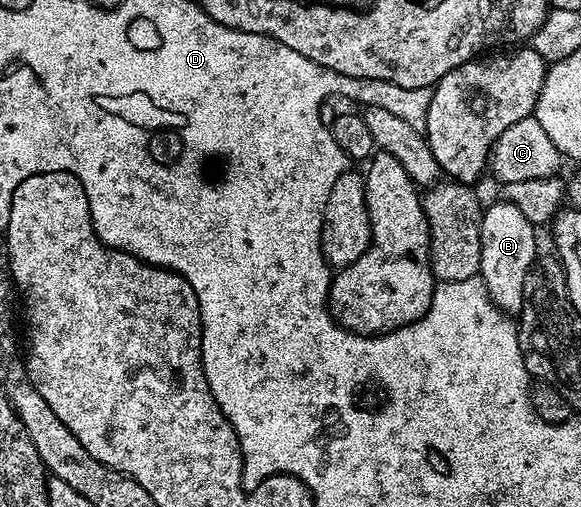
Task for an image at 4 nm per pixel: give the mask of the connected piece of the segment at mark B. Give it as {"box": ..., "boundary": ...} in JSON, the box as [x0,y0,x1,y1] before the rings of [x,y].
{"box":[479,202,538,316],"boundary":[[[496,202],[481,213],[481,254],[479,275],[487,286],[488,296],[498,309],[509,316],[521,313],[523,283],[536,263],[538,229],[523,218],[515,206]]]}

